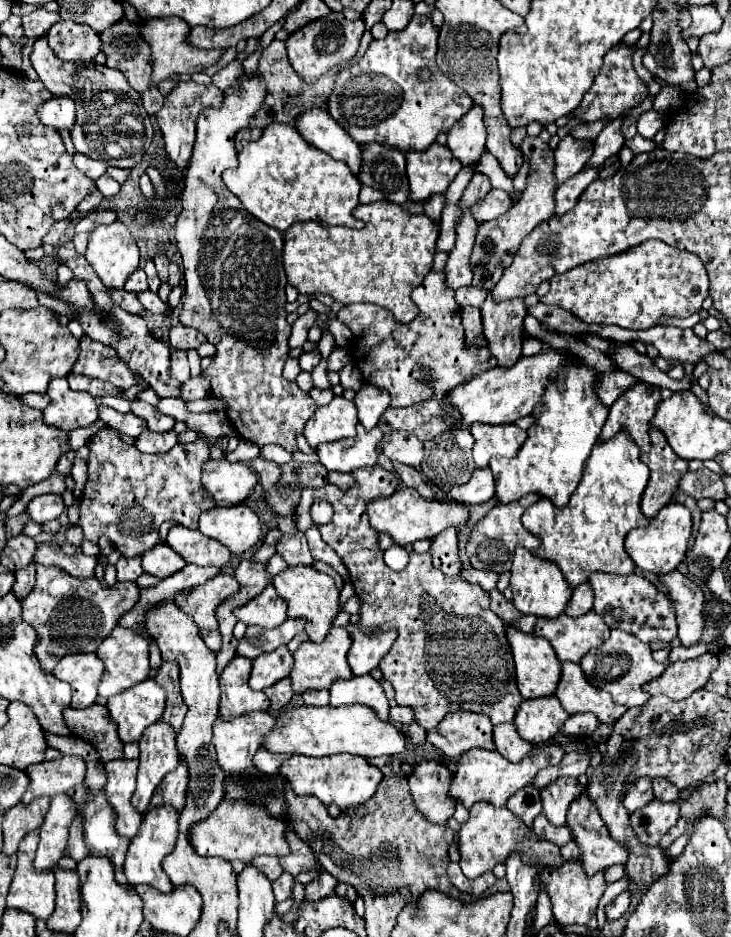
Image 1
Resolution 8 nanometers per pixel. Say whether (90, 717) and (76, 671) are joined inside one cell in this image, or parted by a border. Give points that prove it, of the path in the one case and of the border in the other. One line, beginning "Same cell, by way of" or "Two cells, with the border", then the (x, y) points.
Two cells, with the border (70, 705), (71, 708), (85, 709), (91, 707), (93, 704), (96, 703)

